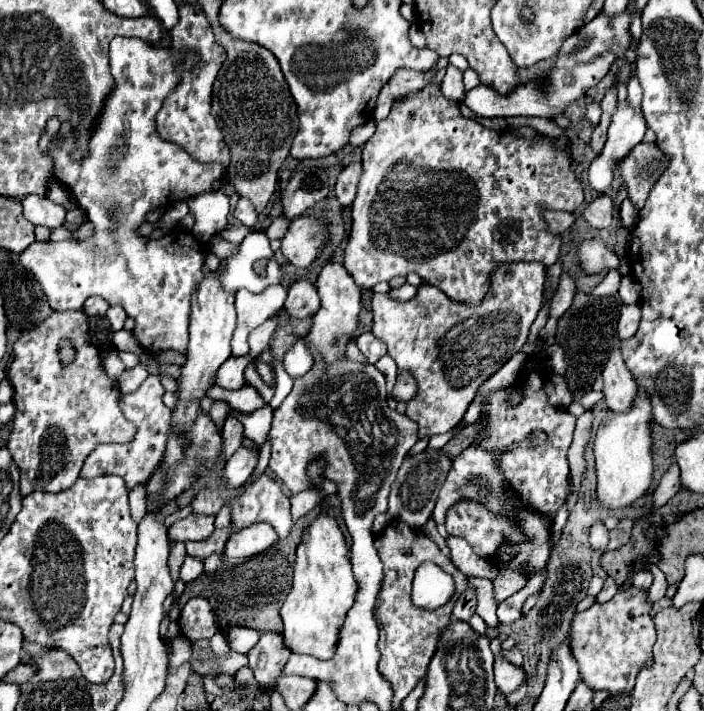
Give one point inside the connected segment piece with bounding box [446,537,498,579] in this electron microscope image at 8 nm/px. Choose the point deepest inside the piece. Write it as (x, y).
(463, 557)

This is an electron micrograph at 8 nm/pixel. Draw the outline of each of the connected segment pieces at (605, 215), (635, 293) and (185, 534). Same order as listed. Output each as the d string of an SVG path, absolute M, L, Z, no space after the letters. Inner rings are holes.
M598 195L596 199L592 199L584 211L582 211L582 217L596 229L604 229L610 225L612 221L612 209L614 209L614 201L610 195Z
M630 275L622 277L618 293L620 293L620 299L624 303L638 303L640 301L640 291L642 291L642 287L638 285L638 281L634 277L630 277Z
M188 515L186 519L178 521L172 525L170 529L170 537L174 541L202 541L206 537L210 537L210 533L214 531L214 517L206 517L206 515Z

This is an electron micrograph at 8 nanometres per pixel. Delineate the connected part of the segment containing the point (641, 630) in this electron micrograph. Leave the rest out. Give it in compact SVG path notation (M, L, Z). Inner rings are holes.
M626 587L618 595L614 595L608 603L592 605L584 613L578 613L572 621L570 629L570 651L580 669L580 681L588 685L592 691L608 691L610 695L630 693L634 689L636 677L642 667L652 663L652 645L656 641L656 629L650 615L650 603L646 601L646 591L636 587Z

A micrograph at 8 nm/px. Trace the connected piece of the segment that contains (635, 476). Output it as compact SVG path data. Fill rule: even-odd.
M640 391L638 401L628 413L610 411L606 421L600 425L596 433L594 455L596 455L596 475L598 475L598 501L610 511L624 509L626 505L642 497L652 481L650 421L652 421L650 397Z

